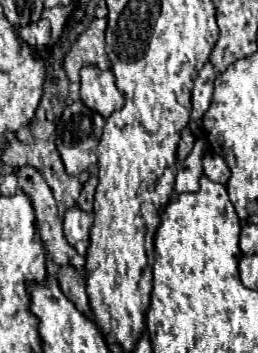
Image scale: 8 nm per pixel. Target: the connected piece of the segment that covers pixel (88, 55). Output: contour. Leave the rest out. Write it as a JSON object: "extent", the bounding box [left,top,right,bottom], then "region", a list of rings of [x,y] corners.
{"extent":[63,18,111,82],"region":[[[105,18],[91,20],[89,28],[79,34],[79,38],[73,42],[69,52],[65,54],[63,68],[71,82],[79,82],[79,70],[83,66],[97,66],[101,70],[109,70],[111,62],[105,54]]]}

